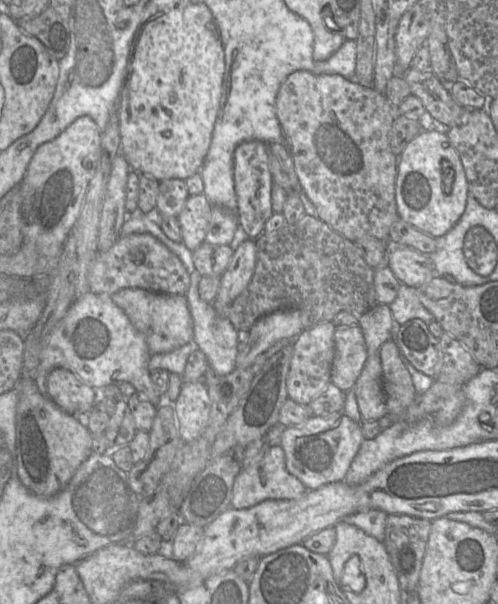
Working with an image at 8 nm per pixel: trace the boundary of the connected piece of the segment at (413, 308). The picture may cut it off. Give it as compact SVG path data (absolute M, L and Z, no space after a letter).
M400 283L395 300L389 305L395 325L403 325L411 319L421 319L429 324L435 317L422 305L417 288Z

